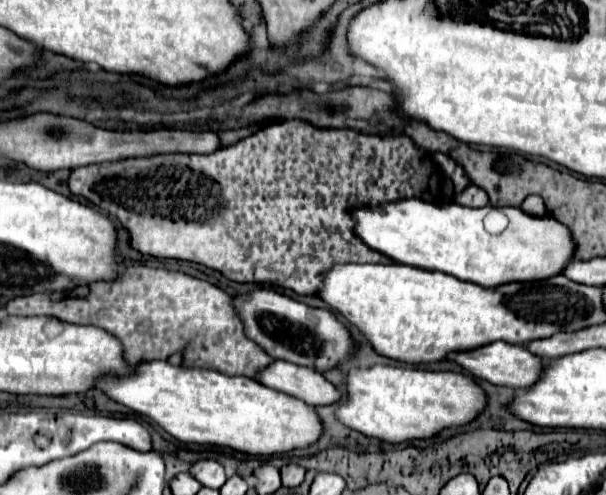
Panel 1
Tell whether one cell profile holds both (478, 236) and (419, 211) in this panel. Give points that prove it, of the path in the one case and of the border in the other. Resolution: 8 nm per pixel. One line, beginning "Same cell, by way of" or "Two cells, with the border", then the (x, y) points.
Same cell, by way of (448, 226)

